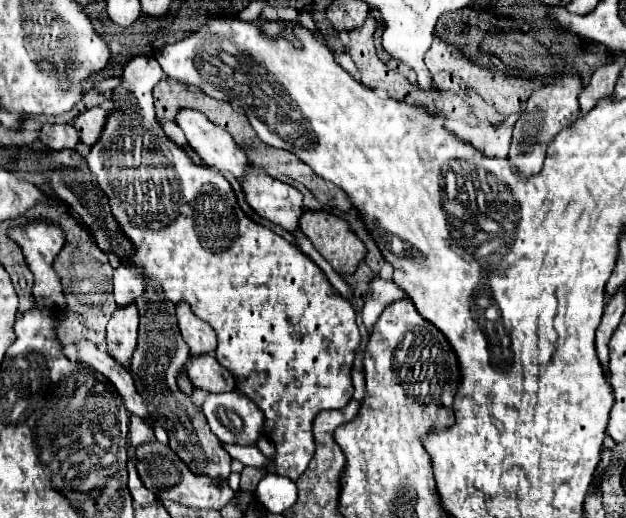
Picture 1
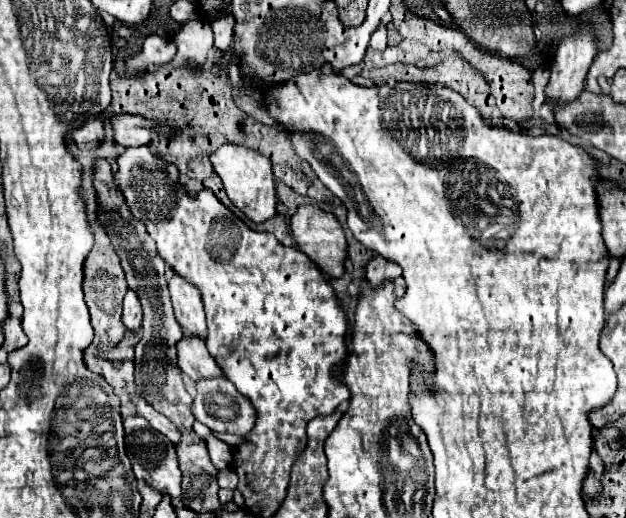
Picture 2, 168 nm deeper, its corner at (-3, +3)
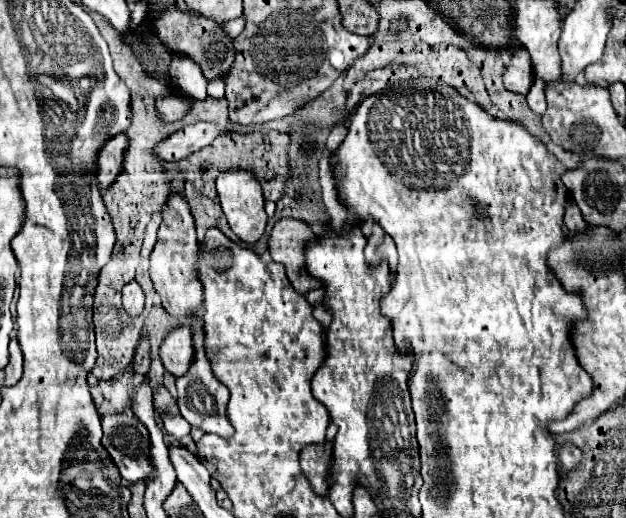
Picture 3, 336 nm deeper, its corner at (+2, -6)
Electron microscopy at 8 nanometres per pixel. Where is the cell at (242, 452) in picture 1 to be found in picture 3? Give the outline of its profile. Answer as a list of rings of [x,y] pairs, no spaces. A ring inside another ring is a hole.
[[[163,414],[163,428],[169,436],[175,436],[175,438],[181,438],[181,436],[187,436],[189,434],[189,424],[187,420],[183,420],[181,416],[171,416],[171,414]]]

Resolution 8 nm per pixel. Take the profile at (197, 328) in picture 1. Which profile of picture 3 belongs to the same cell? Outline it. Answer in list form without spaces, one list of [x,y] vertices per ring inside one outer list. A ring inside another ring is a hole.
[[[171,192],[167,196],[167,202],[161,210],[163,222],[157,232],[155,248],[149,256],[149,276],[153,280],[153,286],[157,294],[161,296],[163,308],[173,316],[187,316],[187,314],[199,314],[203,304],[203,288],[201,280],[197,276],[197,236],[193,226],[193,216],[189,212],[189,204],[185,200],[183,192]]]

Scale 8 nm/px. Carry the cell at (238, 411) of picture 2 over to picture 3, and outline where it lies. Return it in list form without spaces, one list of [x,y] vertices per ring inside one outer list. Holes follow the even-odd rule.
[[[191,316],[191,330],[193,330],[193,348],[195,348],[195,358],[189,368],[189,372],[181,378],[177,378],[177,406],[181,416],[191,424],[199,426],[205,432],[219,434],[223,438],[233,434],[233,426],[227,420],[227,402],[229,402],[229,390],[213,376],[209,356],[205,354],[205,330],[203,330],[203,318],[201,316]]]

